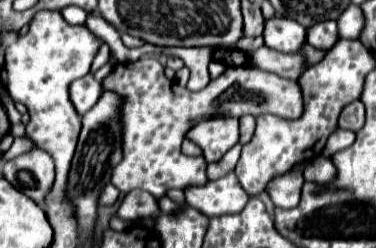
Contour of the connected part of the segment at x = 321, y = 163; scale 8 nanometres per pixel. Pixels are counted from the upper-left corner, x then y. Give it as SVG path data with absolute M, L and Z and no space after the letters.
M318 157L314 163L310 163L306 169L304 169L304 179L306 181L314 181L318 185L328 185L336 179L336 167L330 159L324 159L324 157Z

